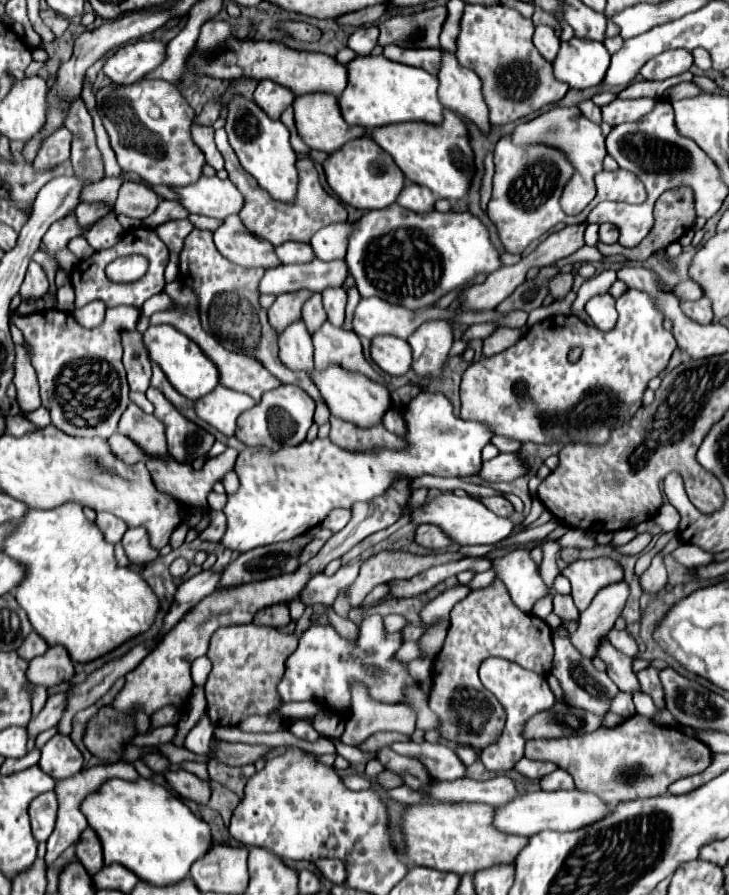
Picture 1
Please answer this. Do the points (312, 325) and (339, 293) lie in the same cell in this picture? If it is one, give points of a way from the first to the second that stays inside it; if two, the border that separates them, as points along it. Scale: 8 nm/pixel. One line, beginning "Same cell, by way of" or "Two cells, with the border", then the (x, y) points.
Two cells, with the border (321, 292), (322, 304), (327, 314), (326, 322)

